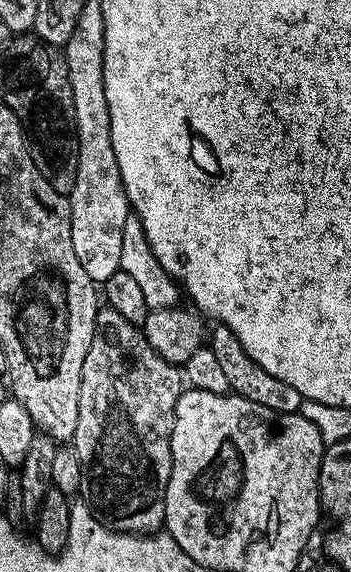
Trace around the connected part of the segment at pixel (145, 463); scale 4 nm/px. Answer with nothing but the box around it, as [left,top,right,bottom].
[73,306,185,534]

